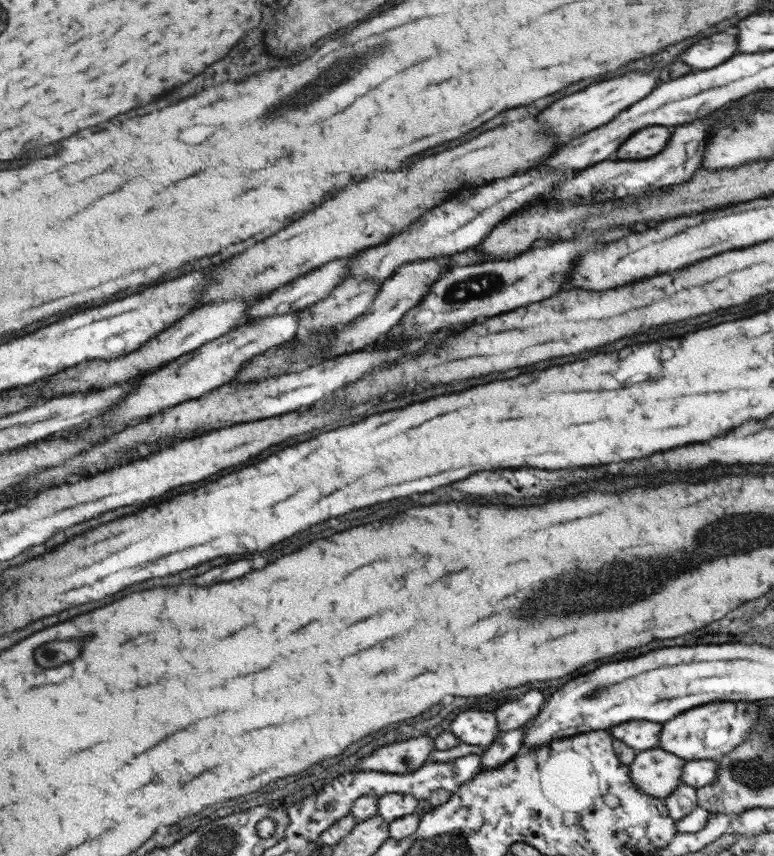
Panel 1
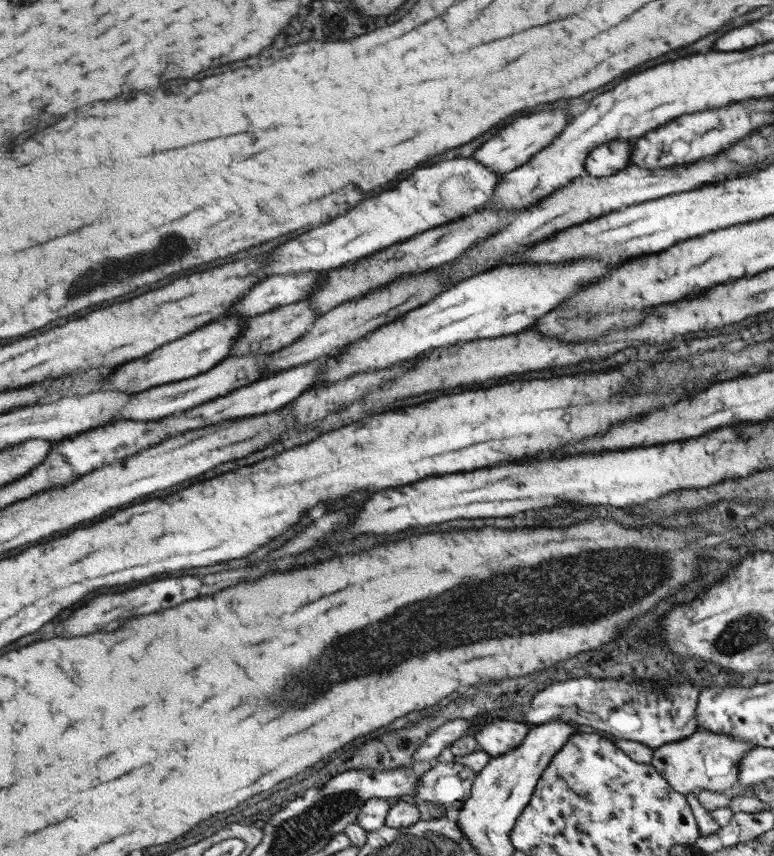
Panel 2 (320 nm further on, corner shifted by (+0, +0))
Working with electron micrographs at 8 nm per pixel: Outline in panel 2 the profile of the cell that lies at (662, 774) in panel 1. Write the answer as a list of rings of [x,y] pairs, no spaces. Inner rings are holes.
[[[696,730],[688,737],[671,741],[652,751],[650,764],[679,794],[686,795],[702,790],[723,792],[736,786],[736,770],[739,759],[752,749],[751,743],[744,743],[732,736]]]

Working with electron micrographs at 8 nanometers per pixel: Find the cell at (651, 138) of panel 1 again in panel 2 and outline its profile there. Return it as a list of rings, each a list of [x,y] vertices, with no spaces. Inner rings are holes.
[[[611,140],[595,147],[587,154],[582,164],[584,173],[589,176],[602,177],[621,170],[629,165],[631,147],[634,147],[632,140]]]

